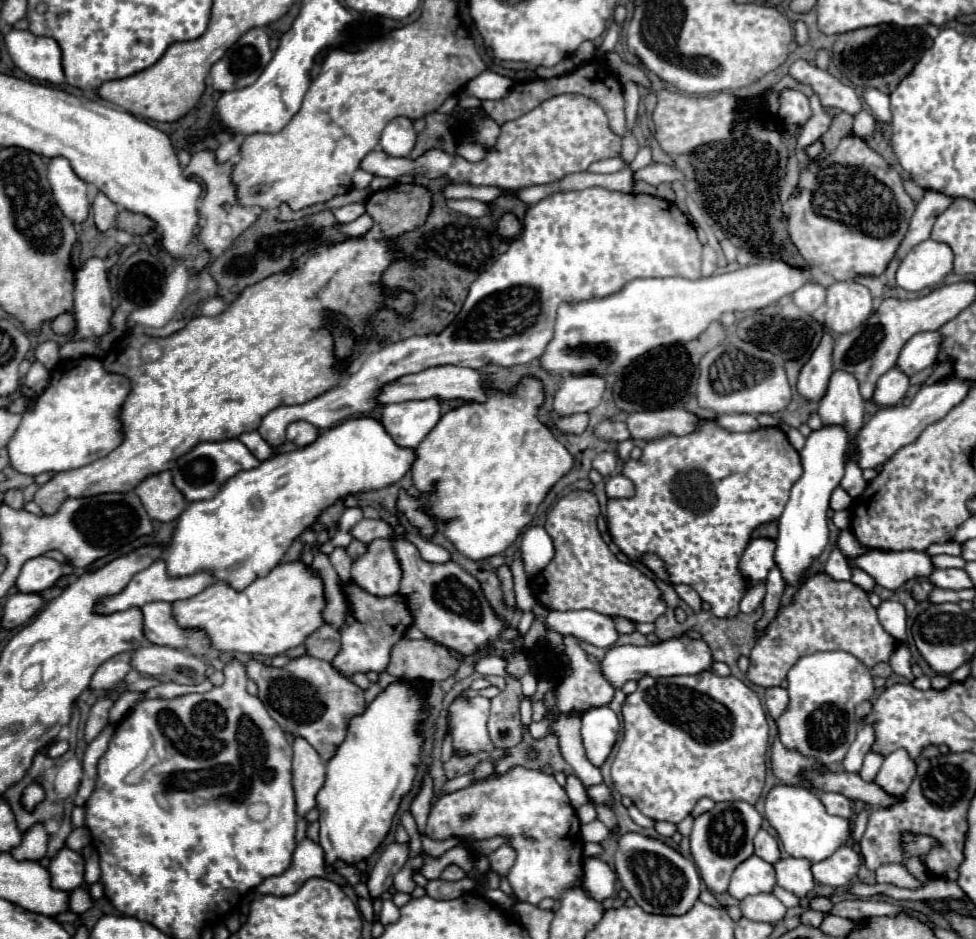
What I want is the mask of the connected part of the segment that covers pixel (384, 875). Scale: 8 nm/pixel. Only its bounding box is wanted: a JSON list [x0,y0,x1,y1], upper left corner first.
[368,843,408,899]

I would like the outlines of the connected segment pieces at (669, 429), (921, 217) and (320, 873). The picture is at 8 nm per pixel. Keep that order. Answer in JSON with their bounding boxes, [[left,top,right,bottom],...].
[[626,409,698,439],[886,191,952,287],[256,837,344,895]]

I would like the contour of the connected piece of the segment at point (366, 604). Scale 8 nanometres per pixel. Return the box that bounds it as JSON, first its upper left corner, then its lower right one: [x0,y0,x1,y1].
[332,581,414,677]

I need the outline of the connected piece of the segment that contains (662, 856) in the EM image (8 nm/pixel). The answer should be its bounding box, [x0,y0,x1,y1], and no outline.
[614,833,700,915]

